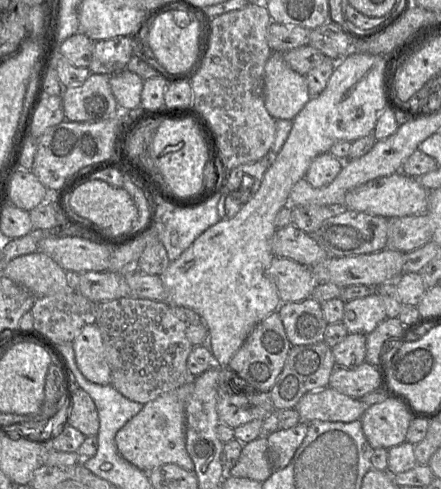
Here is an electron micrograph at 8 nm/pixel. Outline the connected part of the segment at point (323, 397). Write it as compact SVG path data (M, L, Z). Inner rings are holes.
M328 386L305 394L294 409L299 413L301 422L330 421L350 423L360 420L367 408L361 399L349 397Z

